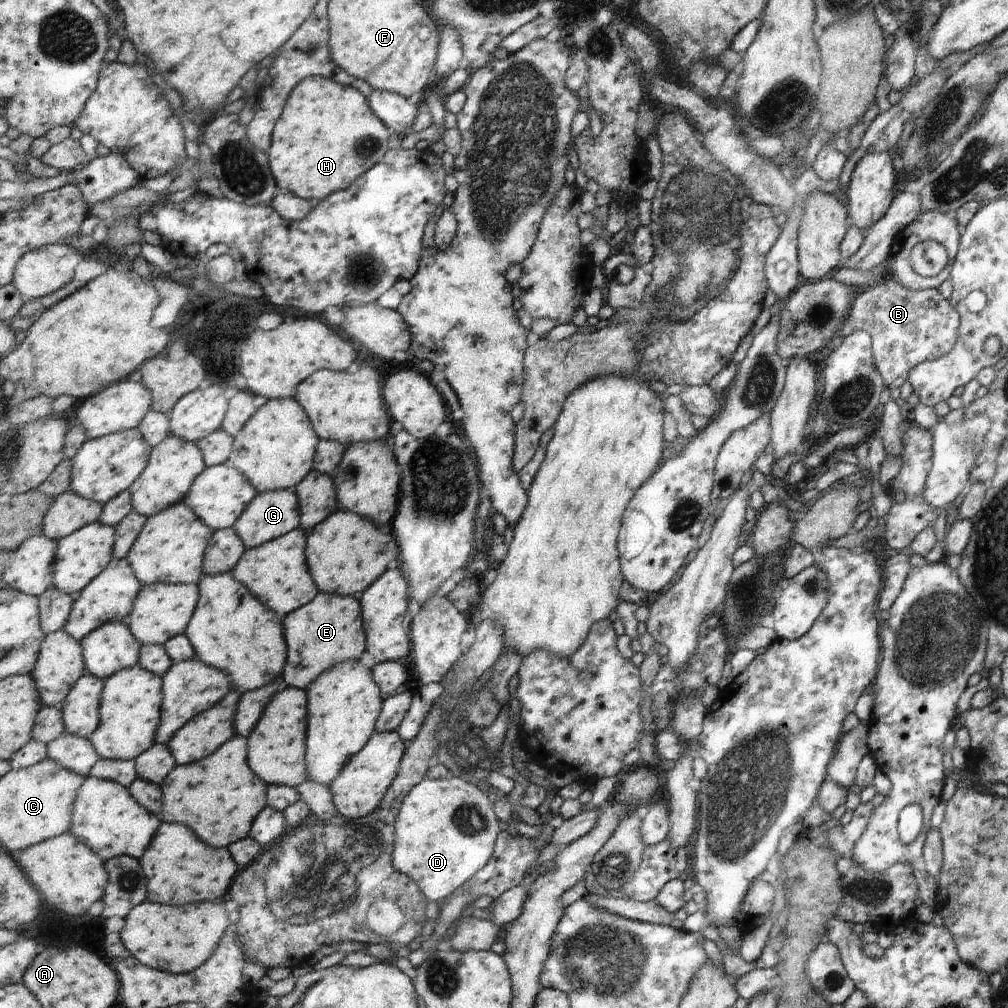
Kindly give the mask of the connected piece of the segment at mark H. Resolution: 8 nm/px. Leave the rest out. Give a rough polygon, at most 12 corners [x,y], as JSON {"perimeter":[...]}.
{"perimeter":[[354,87],[294,89],[268,160],[315,203],[381,163],[394,131]]}

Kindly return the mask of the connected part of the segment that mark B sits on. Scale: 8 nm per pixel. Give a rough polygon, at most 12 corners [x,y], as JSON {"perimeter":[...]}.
{"perimeter":[[888,276],[857,292],[840,335],[869,336],[895,394],[951,351],[958,313]]}

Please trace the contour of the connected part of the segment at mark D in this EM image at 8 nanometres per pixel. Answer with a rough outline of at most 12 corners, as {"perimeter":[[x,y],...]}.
{"perimeter":[[425,778],[393,865],[430,902],[495,855],[501,828],[463,778]]}

